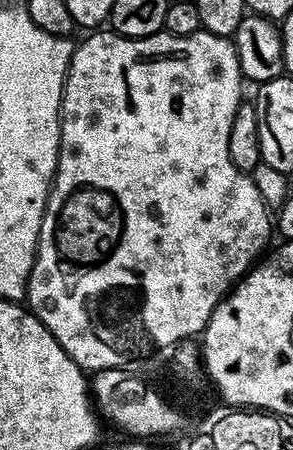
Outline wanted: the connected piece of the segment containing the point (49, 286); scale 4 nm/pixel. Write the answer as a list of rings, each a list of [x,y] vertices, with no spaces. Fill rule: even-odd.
[[[111,29],[104,30],[93,30],[89,39],[77,42],[68,66],[60,116],[60,156],[56,162],[56,177],[52,190],[48,192],[48,204],[40,226],[40,240],[36,246],[36,260],[28,278],[26,292],[28,310],[38,317],[38,321],[42,321],[42,325],[46,325],[46,329],[50,329],[58,345],[66,349],[66,353],[85,373],[114,369],[116,355],[112,355],[112,351],[108,351],[108,347],[103,347],[99,341],[92,341],[86,333],[84,295],[104,291],[104,287],[124,287],[132,283],[144,287],[144,323],[148,323],[148,331],[152,331],[152,335],[160,339],[160,344],[165,349],[172,349],[203,332],[216,306],[265,254],[264,246],[267,245],[272,231],[274,235],[273,220],[272,223],[268,220],[270,208],[259,195],[251,174],[238,170],[234,161],[230,161],[230,125],[242,102],[242,76],[235,42],[231,38],[203,29],[189,36],[161,33],[141,39],[125,39],[123,35],[117,35]]]

